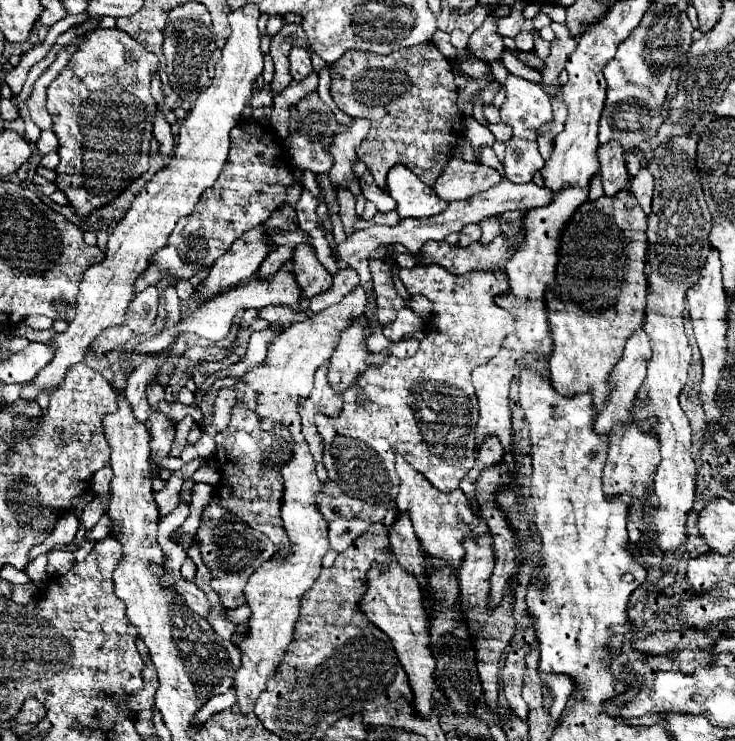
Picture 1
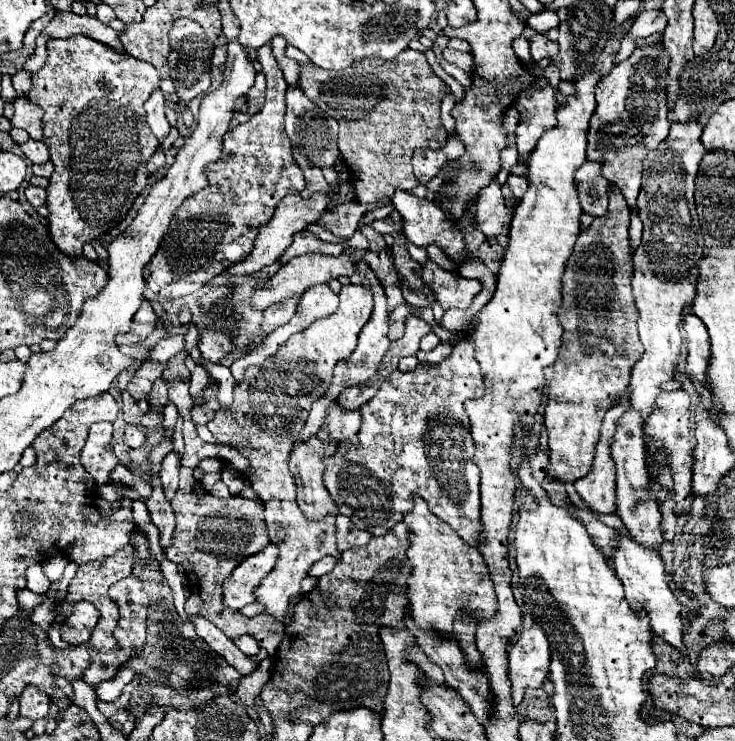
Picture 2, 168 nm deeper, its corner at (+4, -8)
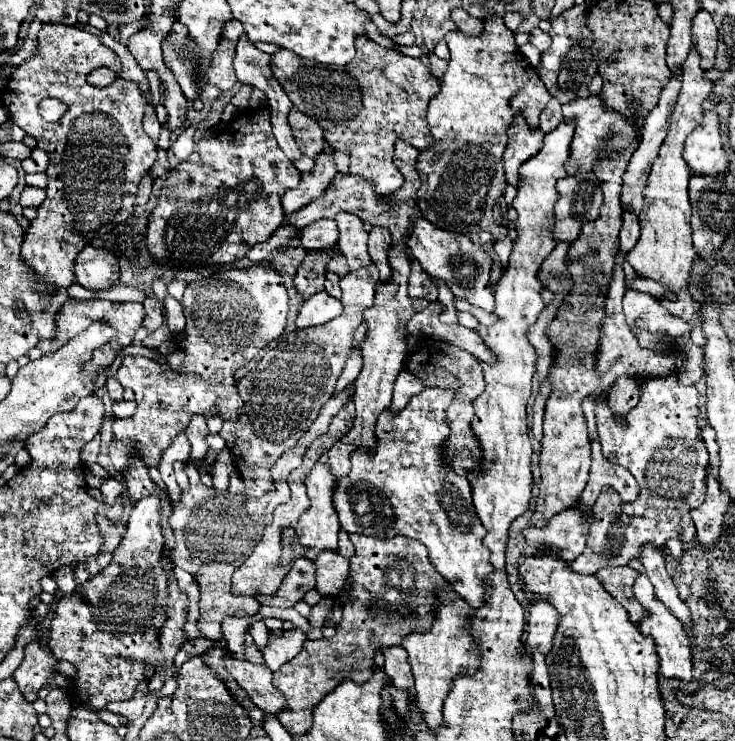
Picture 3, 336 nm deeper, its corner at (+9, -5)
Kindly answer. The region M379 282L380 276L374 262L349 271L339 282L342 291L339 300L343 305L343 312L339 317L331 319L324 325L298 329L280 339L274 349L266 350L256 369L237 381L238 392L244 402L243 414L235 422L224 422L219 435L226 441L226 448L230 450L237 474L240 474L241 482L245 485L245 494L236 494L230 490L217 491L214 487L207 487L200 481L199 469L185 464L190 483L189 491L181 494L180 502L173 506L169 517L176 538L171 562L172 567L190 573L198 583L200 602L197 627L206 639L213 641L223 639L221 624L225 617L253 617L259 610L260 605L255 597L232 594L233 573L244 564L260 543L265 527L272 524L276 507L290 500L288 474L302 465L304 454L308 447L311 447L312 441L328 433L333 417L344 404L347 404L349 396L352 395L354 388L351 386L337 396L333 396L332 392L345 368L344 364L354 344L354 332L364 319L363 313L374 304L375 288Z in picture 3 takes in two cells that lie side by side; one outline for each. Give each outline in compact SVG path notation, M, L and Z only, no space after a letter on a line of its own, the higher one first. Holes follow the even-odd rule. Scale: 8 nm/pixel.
M374 262L349 271L339 282L342 291L339 300L343 305L343 312L339 317L331 319L324 325L298 329L280 339L274 349L266 350L256 369L237 381L238 392L244 402L243 414L235 422L224 422L219 435L226 441L226 448L230 450L237 474L240 474L241 482L245 485L245 494L257 497L273 490L271 468L276 464L276 460L285 451L296 446L318 417L323 405L333 396L334 386L345 368L344 364L354 344L354 332L363 322L364 311L374 304L375 288L379 282L380 276Z
M351 386L342 390L337 396L332 396L323 405L318 417L308 428L303 438L295 447L285 451L271 468L273 490L262 496L249 496L234 492L217 491L214 487L207 487L200 481L199 469L185 464L189 479L189 491L183 492L180 502L173 506L169 517L170 526L176 538L176 547L172 556L172 567L190 573L198 583L200 589L199 621L197 627L206 639L217 641L223 639L222 621L225 617L253 617L260 605L255 597L234 596L232 594L231 579L234 571L244 564L252 555L261 535L267 525L272 524L276 507L290 500L291 492L288 486L288 474L302 465L304 454L311 447L312 441L328 433L333 417L338 414L354 388Z

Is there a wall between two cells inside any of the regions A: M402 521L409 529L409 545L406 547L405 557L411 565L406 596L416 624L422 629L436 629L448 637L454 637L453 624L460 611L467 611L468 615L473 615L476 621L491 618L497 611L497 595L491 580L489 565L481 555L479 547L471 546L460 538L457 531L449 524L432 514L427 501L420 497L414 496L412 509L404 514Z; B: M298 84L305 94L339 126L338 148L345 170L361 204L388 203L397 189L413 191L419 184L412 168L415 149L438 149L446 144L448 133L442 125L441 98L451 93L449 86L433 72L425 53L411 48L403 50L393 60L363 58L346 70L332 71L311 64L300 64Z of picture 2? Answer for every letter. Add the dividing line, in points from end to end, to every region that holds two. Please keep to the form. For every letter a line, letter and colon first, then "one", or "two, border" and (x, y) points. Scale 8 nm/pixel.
A: one
B: one

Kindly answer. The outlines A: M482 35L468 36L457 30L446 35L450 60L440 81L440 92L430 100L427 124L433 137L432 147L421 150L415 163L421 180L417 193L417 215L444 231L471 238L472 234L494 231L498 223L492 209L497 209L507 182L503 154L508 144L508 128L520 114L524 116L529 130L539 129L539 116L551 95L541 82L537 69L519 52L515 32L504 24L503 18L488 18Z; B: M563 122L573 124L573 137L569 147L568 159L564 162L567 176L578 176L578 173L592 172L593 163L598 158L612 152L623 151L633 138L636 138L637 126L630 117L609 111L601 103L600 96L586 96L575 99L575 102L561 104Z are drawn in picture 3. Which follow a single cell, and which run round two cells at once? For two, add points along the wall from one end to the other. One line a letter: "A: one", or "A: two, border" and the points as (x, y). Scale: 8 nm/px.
A: one
B: one

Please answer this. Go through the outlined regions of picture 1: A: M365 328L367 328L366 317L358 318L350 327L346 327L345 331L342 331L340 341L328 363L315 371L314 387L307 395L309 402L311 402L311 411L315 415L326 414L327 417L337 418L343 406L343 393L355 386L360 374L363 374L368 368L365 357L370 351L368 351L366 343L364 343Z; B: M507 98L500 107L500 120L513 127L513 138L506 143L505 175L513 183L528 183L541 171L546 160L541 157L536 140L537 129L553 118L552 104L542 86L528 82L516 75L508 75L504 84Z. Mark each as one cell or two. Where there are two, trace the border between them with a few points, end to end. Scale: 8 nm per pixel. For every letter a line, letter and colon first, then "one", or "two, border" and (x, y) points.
A: two, border (328, 363), (327, 381), (341, 396)
B: one

